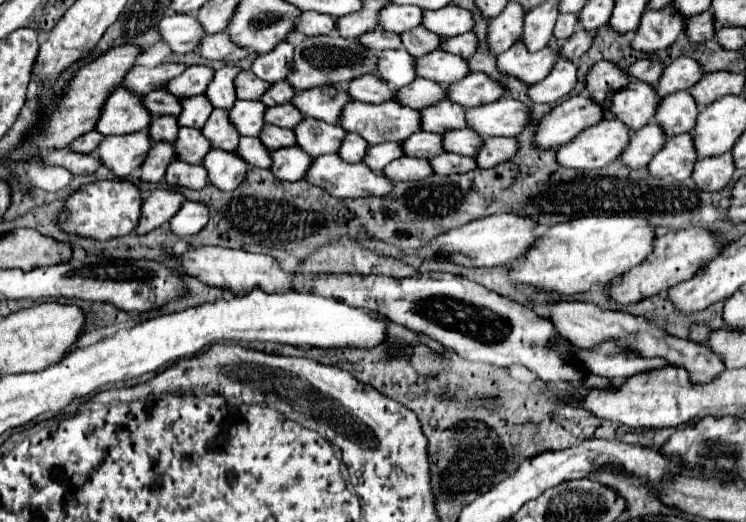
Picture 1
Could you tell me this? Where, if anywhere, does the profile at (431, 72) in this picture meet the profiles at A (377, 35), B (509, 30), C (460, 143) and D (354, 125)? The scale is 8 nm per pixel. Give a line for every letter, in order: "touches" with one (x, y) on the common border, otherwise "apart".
A: apart
B: apart
C: apart
D: apart

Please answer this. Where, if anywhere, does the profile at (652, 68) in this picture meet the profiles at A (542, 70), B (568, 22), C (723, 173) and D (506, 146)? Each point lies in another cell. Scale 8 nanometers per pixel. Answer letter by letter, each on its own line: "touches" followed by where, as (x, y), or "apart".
A: apart
B: apart
C: apart
D: apart

